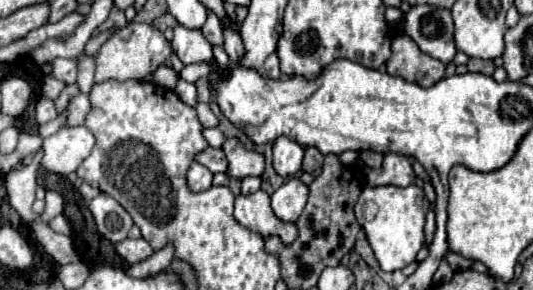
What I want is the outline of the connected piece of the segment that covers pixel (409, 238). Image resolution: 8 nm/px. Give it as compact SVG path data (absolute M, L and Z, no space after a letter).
M409 185L409 187L365 187L357 205L355 205L355 217L363 231L367 233L367 241L381 265L383 271L397 271L407 267L415 261L415 255L425 243L423 227L425 227L425 215L429 211L429 201L421 187Z

